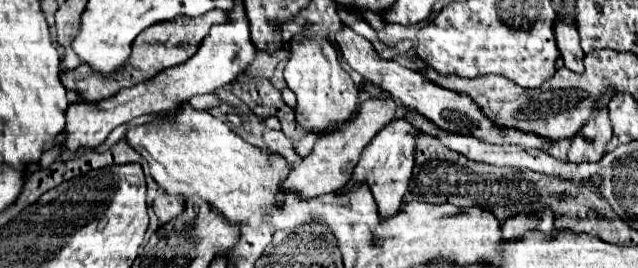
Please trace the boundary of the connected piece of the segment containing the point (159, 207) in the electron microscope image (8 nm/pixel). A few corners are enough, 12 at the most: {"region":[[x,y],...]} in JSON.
{"region":[[163,194],[153,200],[153,212],[167,222],[183,212],[183,198]]}

